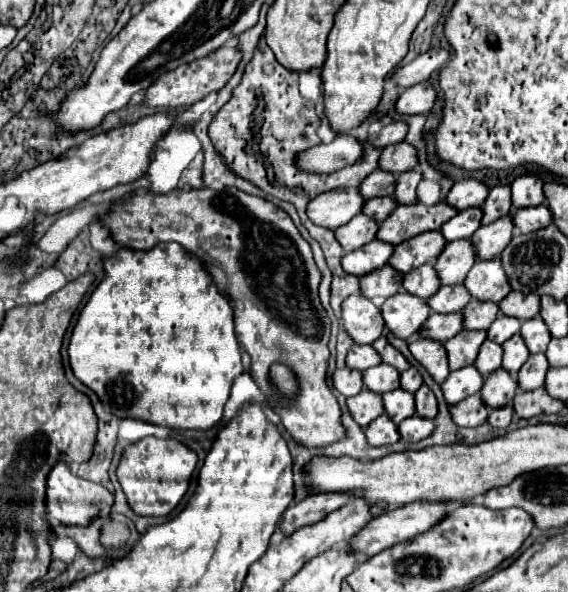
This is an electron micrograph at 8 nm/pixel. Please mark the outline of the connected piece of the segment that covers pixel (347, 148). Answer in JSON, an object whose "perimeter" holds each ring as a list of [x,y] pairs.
{"perimeter":[[[337,135],[329,145],[321,143],[309,151],[303,151],[297,157],[297,165],[313,173],[333,173],[341,167],[361,161],[361,151],[363,143],[357,143],[357,139],[349,139],[349,135]]]}

